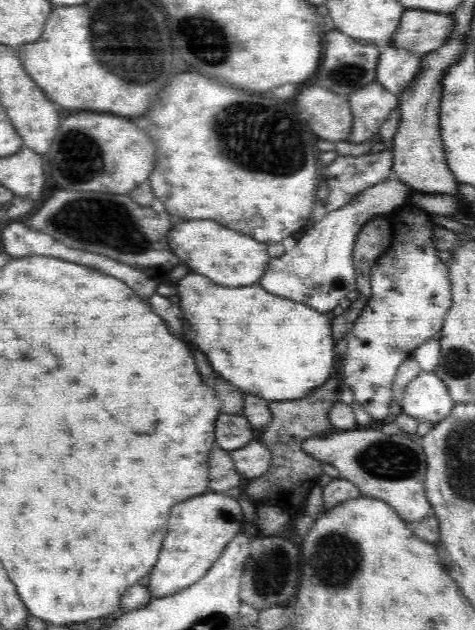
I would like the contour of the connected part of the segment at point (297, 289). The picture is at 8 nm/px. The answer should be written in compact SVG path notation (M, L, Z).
M391 176L358 193L344 207L318 214L293 249L270 259L268 271L262 275L259 284L278 297L309 305L320 313L331 314L348 292L357 289L353 249L362 226L375 215L387 217L395 208L403 205L412 193L410 187Z

